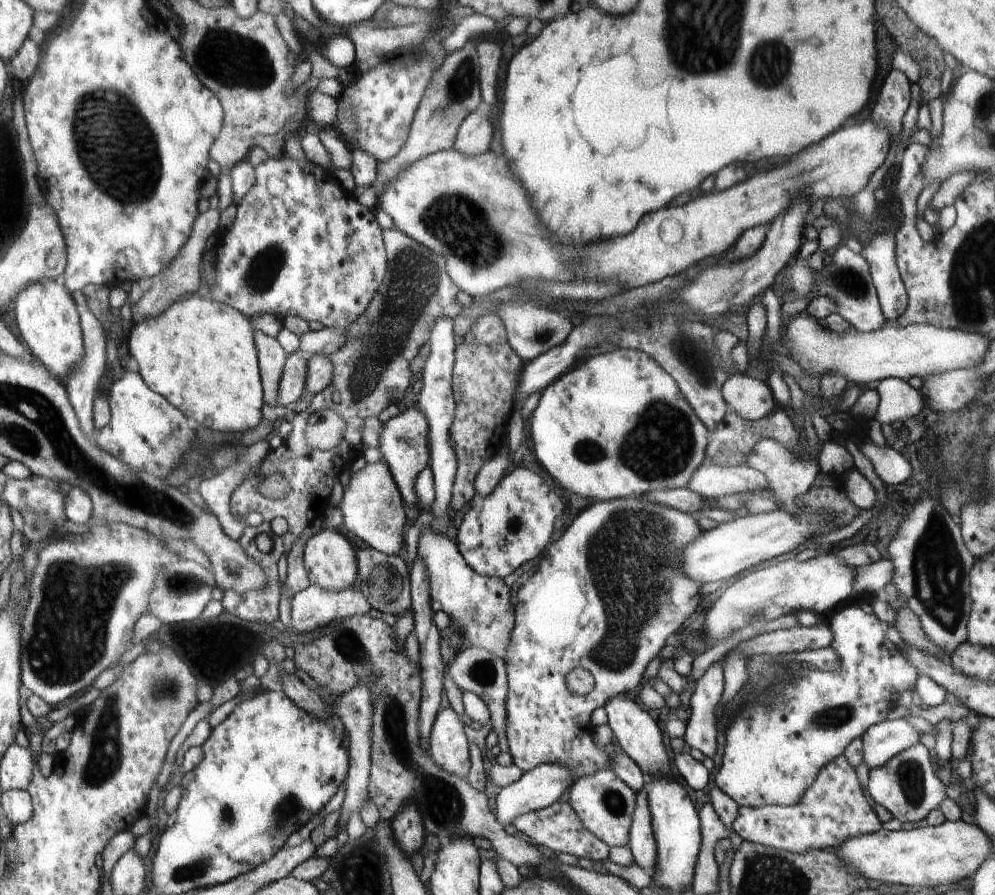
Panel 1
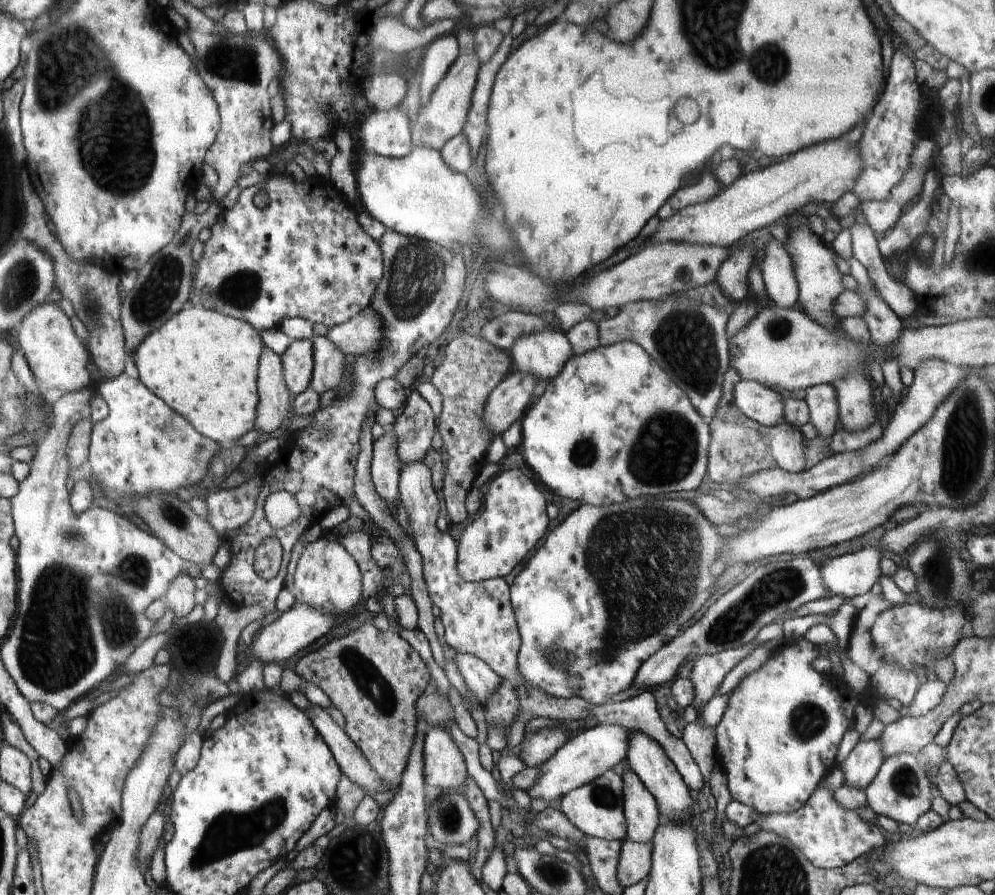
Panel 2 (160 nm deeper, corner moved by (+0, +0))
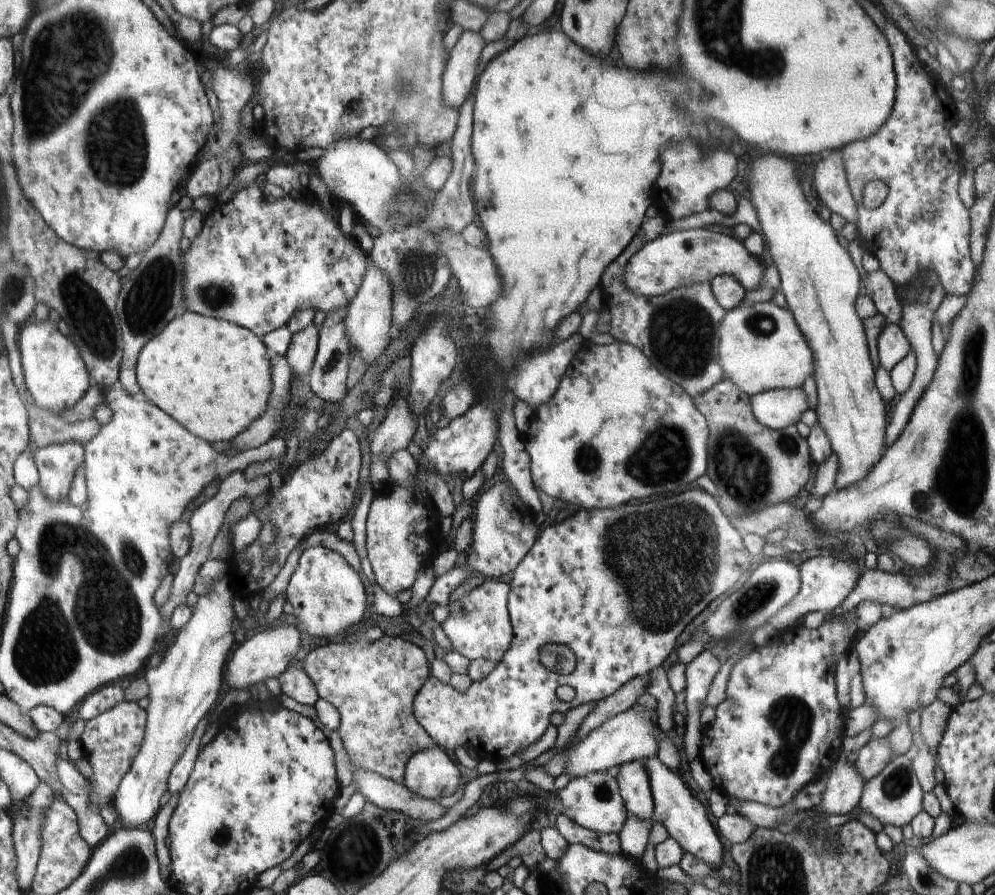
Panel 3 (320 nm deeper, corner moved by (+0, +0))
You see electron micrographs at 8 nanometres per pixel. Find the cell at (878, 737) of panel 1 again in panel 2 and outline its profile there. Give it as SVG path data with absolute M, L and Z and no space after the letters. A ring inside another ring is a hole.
M860 740L843 760L839 772L843 778L843 785L866 790L879 773L883 760L883 750L878 740L869 742Z

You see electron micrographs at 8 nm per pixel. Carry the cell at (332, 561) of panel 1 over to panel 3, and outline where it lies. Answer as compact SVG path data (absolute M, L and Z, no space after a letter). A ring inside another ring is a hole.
M310 547L302 552L284 594L294 609L295 626L302 634L316 638L331 639L350 632L366 612L366 592L360 576L343 555L326 547Z

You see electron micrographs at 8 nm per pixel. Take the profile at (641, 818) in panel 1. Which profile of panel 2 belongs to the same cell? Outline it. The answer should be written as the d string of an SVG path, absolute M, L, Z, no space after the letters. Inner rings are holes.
M634 771L623 775L623 793L628 840L639 843L651 841L662 821L654 795Z

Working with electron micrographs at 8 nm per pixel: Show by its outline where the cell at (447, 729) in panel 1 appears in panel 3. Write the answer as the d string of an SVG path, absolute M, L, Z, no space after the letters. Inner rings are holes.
M434 744L425 751L417 752L407 762L400 782L425 799L450 796L458 788L460 771L442 749Z

